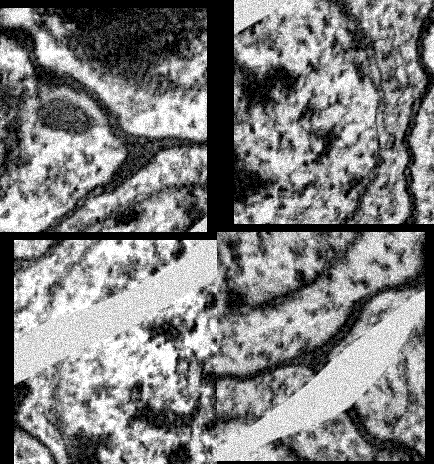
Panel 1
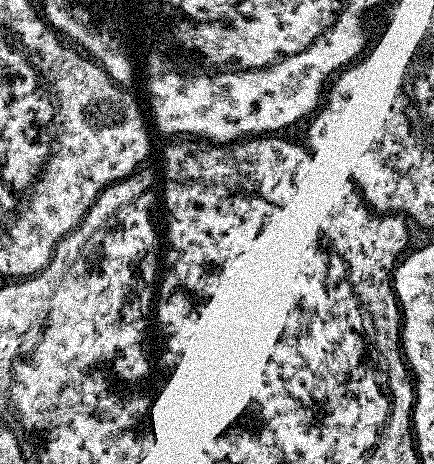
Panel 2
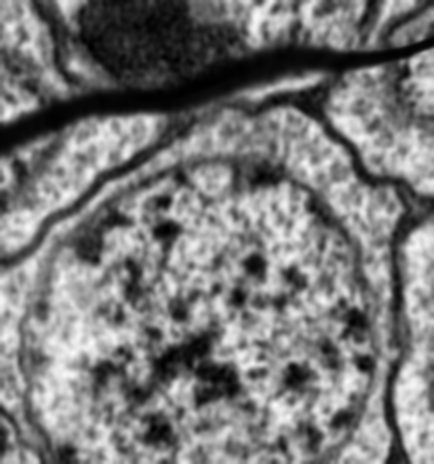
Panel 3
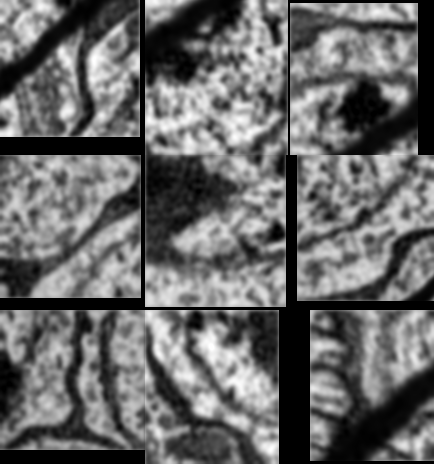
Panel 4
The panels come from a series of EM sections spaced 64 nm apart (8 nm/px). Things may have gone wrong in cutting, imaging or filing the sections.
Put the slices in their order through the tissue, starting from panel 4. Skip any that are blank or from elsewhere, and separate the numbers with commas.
4, 1, 2, 3

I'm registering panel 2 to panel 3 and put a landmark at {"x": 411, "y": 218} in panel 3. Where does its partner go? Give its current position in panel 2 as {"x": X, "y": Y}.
{"x": 415, "y": 248}

